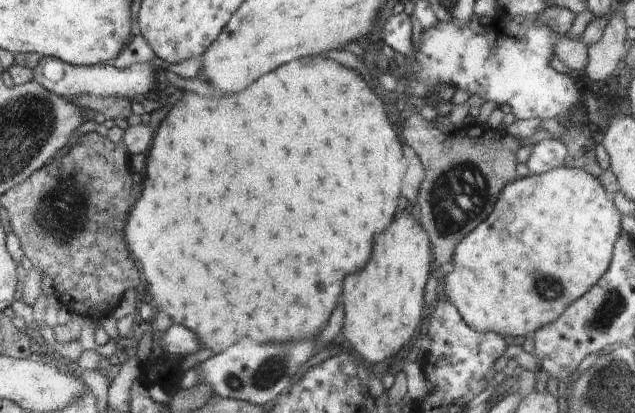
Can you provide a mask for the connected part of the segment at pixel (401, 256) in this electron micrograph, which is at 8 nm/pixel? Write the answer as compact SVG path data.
M402 212L394 218L392 226L380 234L380 242L376 242L376 258L368 262L368 270L360 274L352 274L348 278L348 286L344 286L344 338L354 346L354 350L370 362L380 362L396 354L412 338L414 330L424 316L424 293L428 277L433 272L431 242L428 232L414 219L412 214Z

